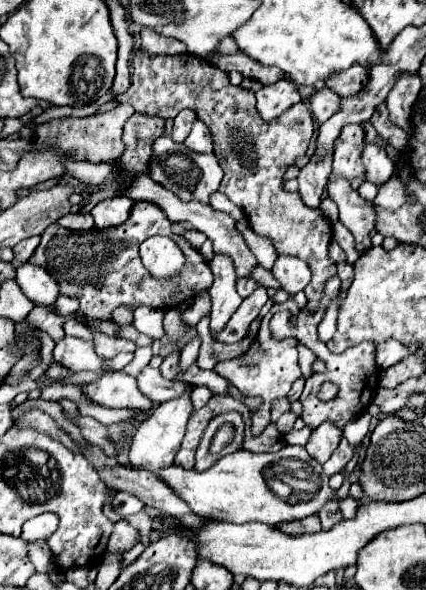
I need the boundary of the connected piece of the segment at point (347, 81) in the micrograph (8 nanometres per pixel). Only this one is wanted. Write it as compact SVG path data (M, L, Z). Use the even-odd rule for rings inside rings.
M355 65L347 71L341 71L333 79L329 79L327 87L335 89L341 97L351 97L351 95L357 95L359 91L363 91L367 87L367 81L369 81L369 71Z

